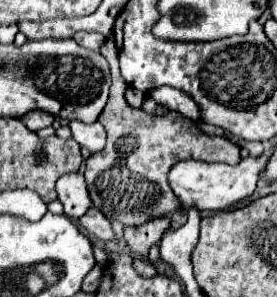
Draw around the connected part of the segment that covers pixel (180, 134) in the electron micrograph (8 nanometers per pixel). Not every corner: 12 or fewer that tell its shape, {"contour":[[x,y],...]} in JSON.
{"contour":[[118,53],[98,121],[108,143],[86,161],[92,203],[142,225],[180,209],[178,161],[236,165],[238,145],[176,111],[124,99]]}

